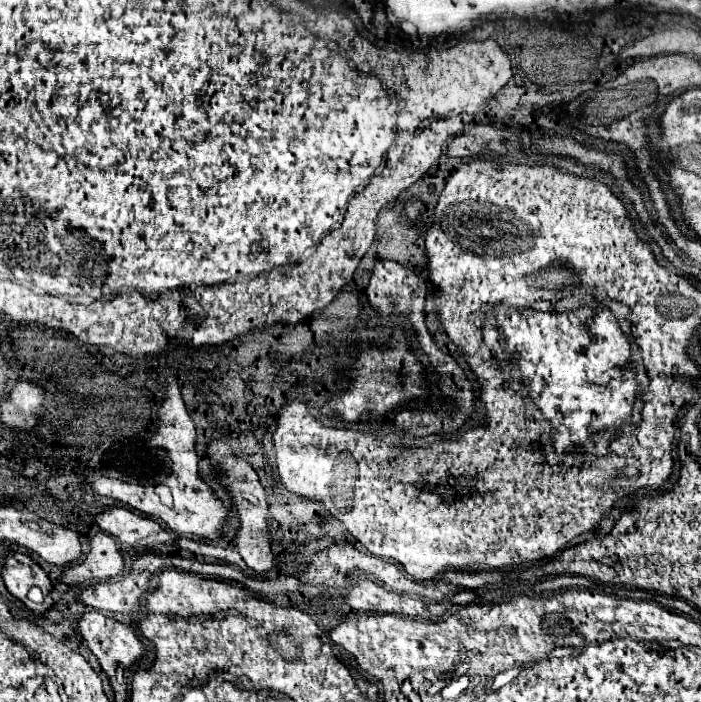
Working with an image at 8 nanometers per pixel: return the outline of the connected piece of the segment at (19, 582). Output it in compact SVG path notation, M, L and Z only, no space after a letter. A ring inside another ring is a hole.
M8 551L4 555L4 567L2 567L2 579L4 579L4 585L6 589L16 597L20 599L30 611L34 613L44 613L48 607L52 607L52 597L48 595L50 593L50 579L48 575L44 573L44 569L32 561L32 557L24 555L24 553L12 553ZM30 587L40 587L42 593L44 593L44 599L42 603L34 603L30 601L26 595L28 595L28 589Z

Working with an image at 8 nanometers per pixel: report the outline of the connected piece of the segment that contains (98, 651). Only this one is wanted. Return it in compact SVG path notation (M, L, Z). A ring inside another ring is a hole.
M86 611L78 619L80 635L88 643L90 651L98 657L104 673L114 681L116 663L130 667L134 661L146 657L146 649L136 633L124 625L106 617L98 611Z

